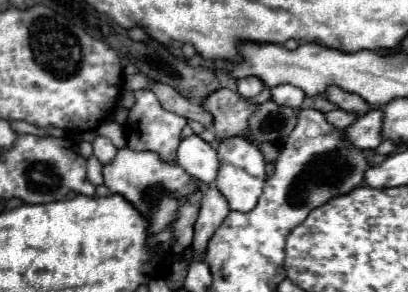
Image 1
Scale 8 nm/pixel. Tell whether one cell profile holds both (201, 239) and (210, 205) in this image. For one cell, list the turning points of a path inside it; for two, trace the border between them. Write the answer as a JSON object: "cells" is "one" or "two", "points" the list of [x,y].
{"cells":"one","points":[[209,222]]}

